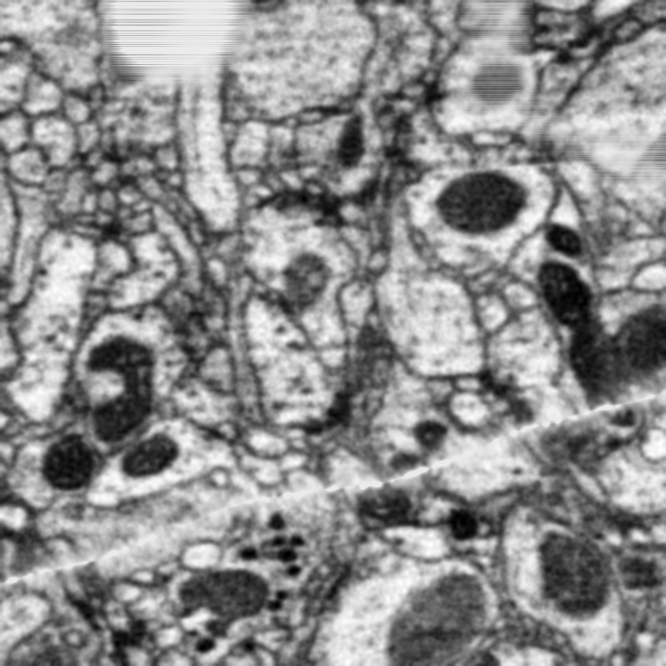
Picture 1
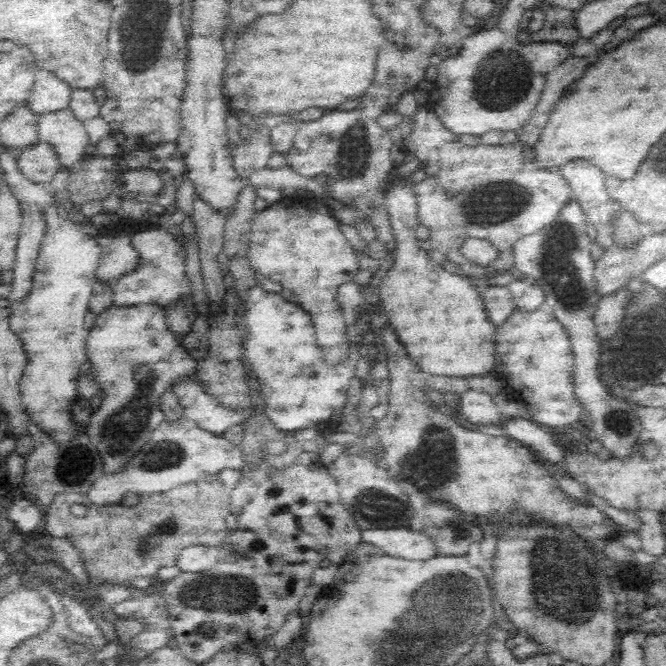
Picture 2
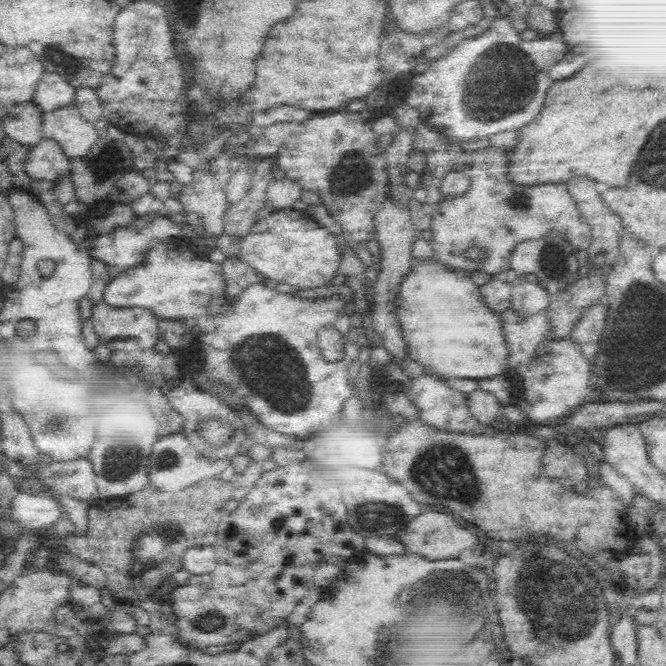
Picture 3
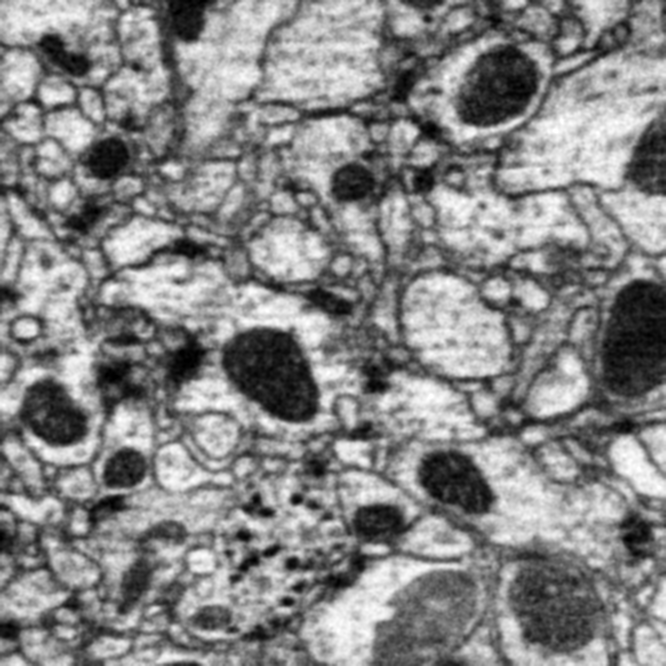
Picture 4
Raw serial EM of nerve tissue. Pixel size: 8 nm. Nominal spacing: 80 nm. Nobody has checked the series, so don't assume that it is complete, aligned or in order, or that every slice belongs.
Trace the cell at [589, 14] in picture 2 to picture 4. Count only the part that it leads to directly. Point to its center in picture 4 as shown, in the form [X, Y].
[571, 32]

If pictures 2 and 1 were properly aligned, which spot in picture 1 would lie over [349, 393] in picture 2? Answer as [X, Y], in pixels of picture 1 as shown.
[343, 395]

